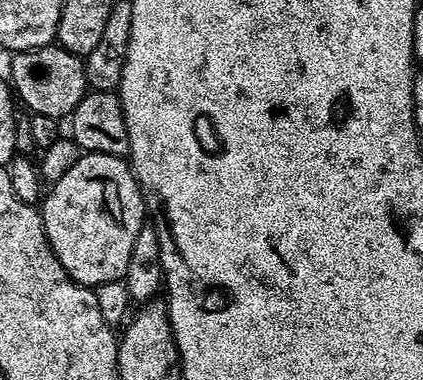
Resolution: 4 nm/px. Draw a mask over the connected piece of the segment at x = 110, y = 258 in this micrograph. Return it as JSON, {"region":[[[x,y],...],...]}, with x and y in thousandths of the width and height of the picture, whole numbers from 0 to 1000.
{"region":[[[203,400],[184,413],[170,442],[161,442],[161,453],[151,453],[151,463],[142,463],[142,474],[125,479],[106,503],[95,532],[95,561],[123,663],[142,684],[156,726],[191,753],[234,758],[258,742],[286,745],[296,734],[303,684],[312,674],[312,642],[322,642],[322,621],[331,621],[343,576],[336,571],[350,563],[350,542],[336,492],[296,413]]]}

